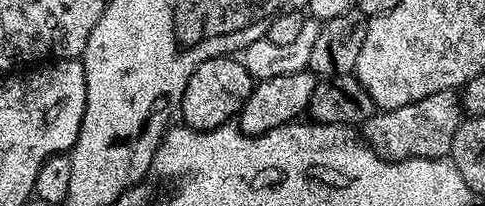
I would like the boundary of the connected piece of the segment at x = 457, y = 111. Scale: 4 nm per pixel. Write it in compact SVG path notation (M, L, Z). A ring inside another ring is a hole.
M440 92L414 104L374 111L373 116L360 125L359 132L369 149L385 160L439 160L449 156L451 142L455 142L455 130L459 130L462 119L458 93Z

